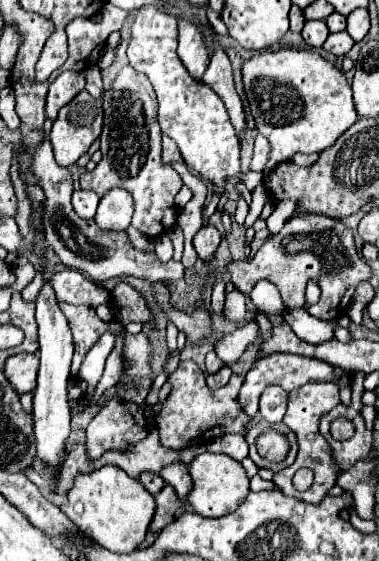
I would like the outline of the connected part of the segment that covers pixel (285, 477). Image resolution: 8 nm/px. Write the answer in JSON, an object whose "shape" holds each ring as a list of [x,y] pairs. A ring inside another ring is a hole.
{"shape":[[[315,381],[315,383],[307,383],[303,385],[303,389],[295,389],[295,391],[289,391],[289,399],[287,399],[287,413],[285,413],[285,419],[283,423],[295,431],[297,435],[297,443],[299,443],[299,453],[297,453],[297,459],[293,465],[289,465],[287,469],[275,473],[273,477],[273,483],[289,497],[297,497],[305,503],[319,503],[323,501],[325,493],[335,485],[335,479],[337,479],[337,467],[331,459],[331,447],[329,443],[319,435],[319,419],[323,413],[331,411],[337,403],[339,403],[339,391],[337,391],[337,385],[329,383],[329,381]],[[299,469],[311,469],[315,473],[315,479],[313,479],[313,485],[307,489],[307,491],[297,491],[291,483],[293,475],[299,471]]]}

